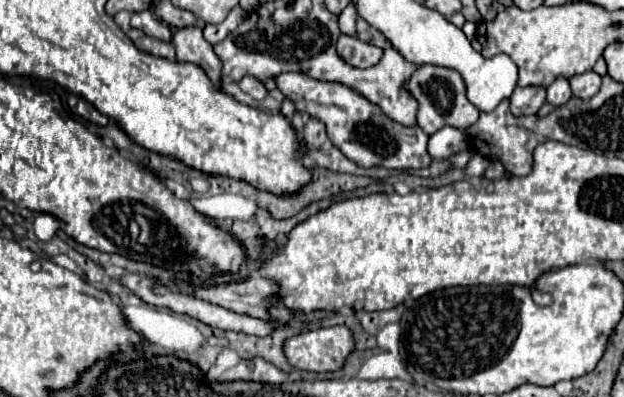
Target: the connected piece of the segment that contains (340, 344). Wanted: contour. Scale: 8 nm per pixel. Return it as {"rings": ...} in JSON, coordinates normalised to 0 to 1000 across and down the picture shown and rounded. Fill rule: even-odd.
{"rings":[[[553,819],[489,834],[454,859],[460,914],[489,935],[540,935],[566,884],[566,844]]]}

